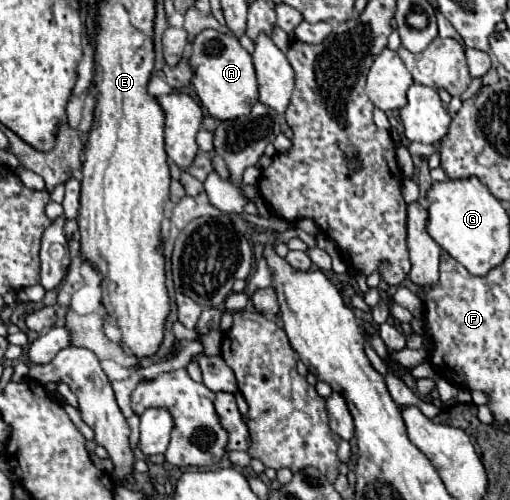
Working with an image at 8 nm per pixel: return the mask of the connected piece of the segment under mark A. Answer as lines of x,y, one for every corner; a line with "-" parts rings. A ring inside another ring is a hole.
203,30
191,44
189,64
193,68
191,84
195,86
201,104
213,118
235,120
247,116
247,112
251,112
251,108
257,104
259,92
251,54
239,44
235,36
221,34
217,30

